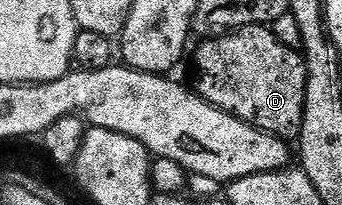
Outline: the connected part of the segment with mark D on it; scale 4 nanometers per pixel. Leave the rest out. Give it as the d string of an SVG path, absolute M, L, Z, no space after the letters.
M245 25L201 44L194 53L197 96L265 133L283 139L301 134L306 63L299 50L284 47L273 28L265 25Z

